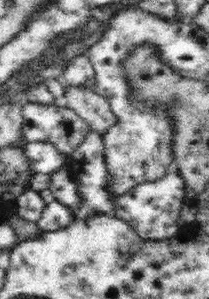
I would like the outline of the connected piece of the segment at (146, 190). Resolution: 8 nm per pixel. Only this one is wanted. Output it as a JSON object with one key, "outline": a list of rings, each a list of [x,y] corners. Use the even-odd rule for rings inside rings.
{"outline":[[[176,167],[171,169],[161,178],[152,183],[152,185],[143,183],[141,185],[134,185],[129,190],[126,190],[118,197],[116,203],[116,215],[115,217],[122,219],[133,232],[146,240],[163,240],[180,235],[179,221],[179,209],[189,200],[191,200],[192,193],[189,193],[188,185],[186,184],[183,174]]]}

